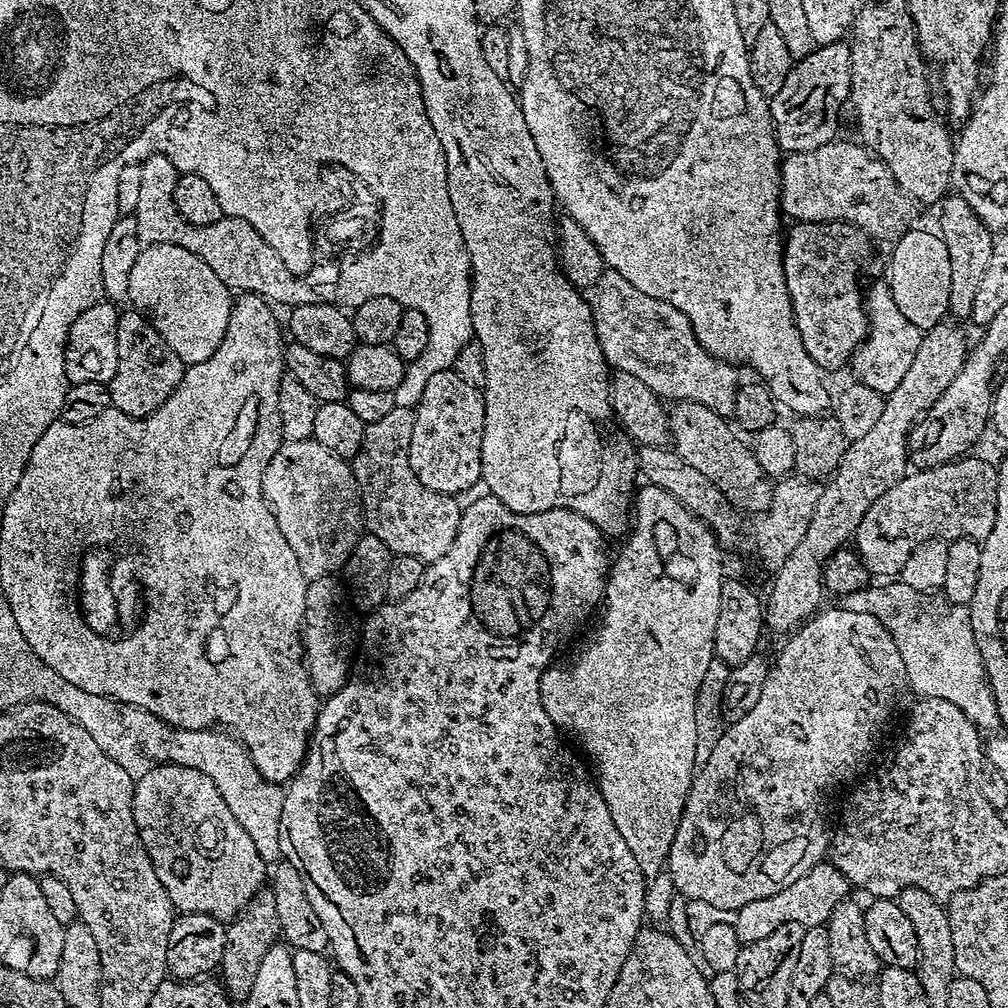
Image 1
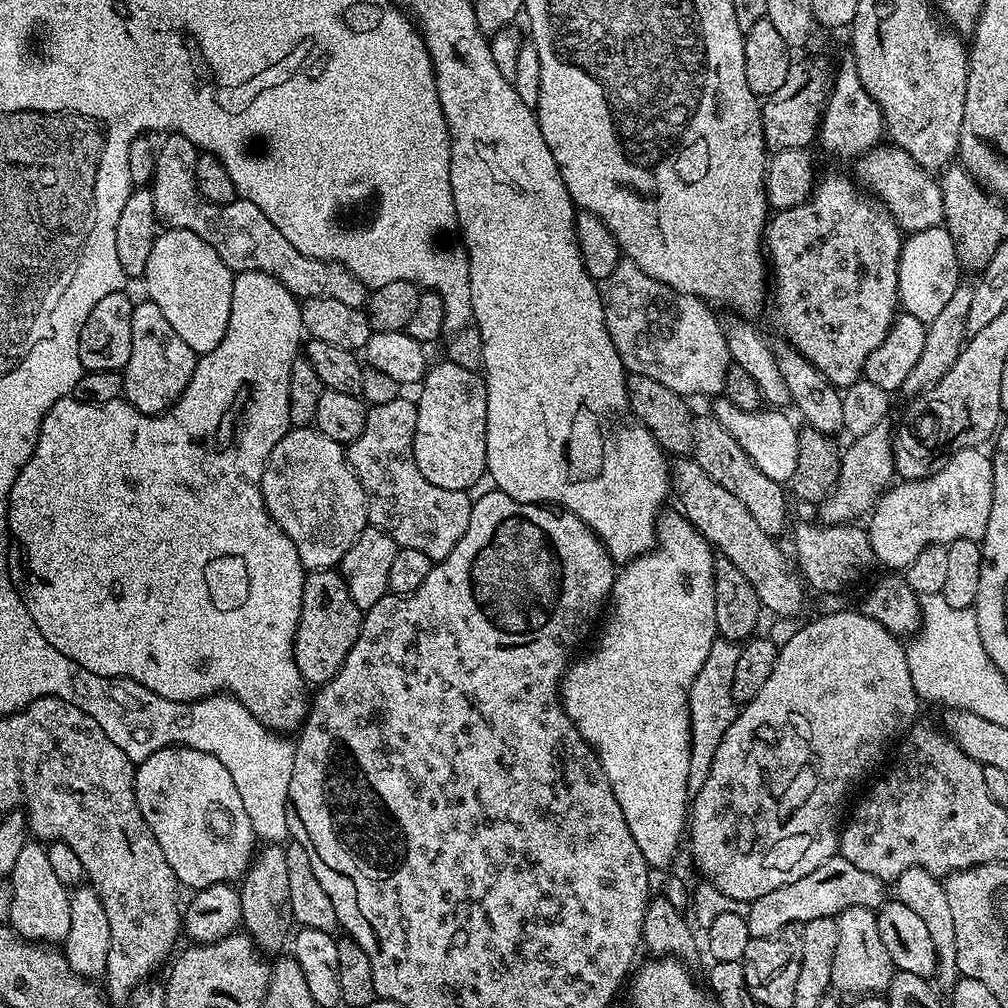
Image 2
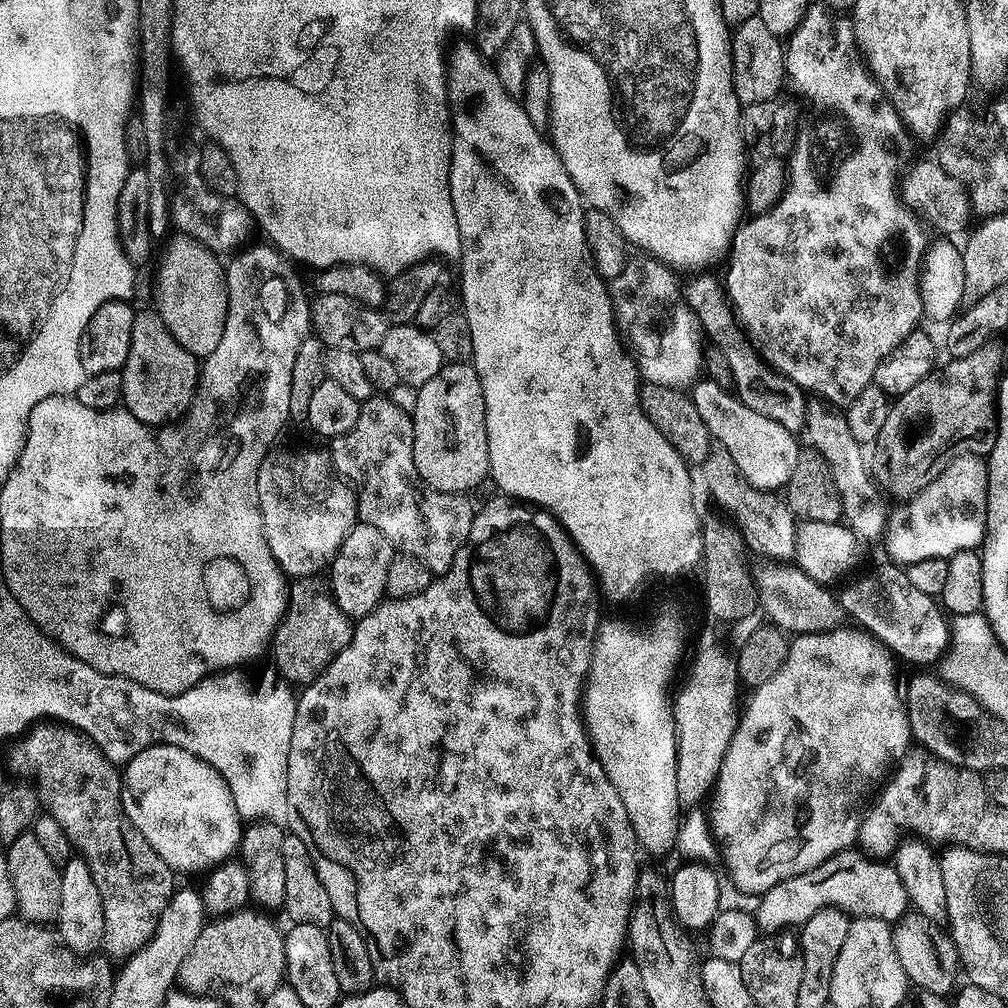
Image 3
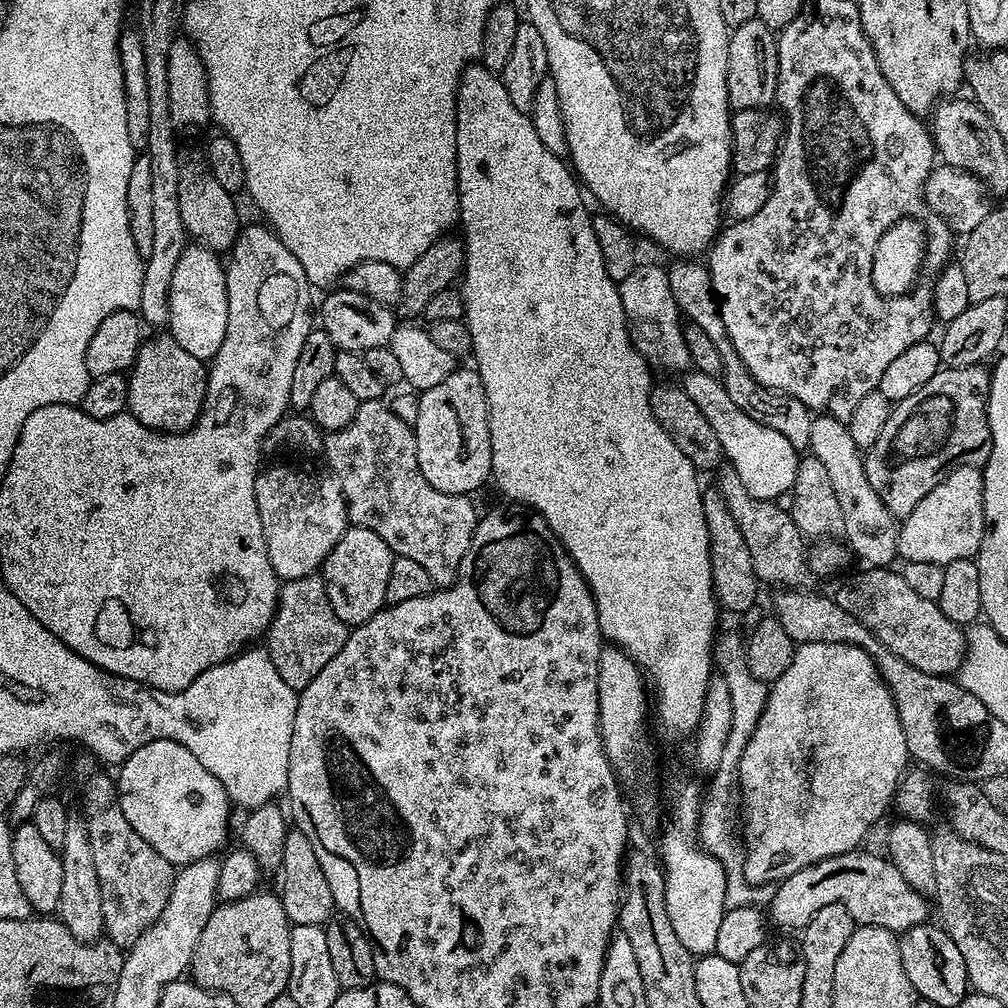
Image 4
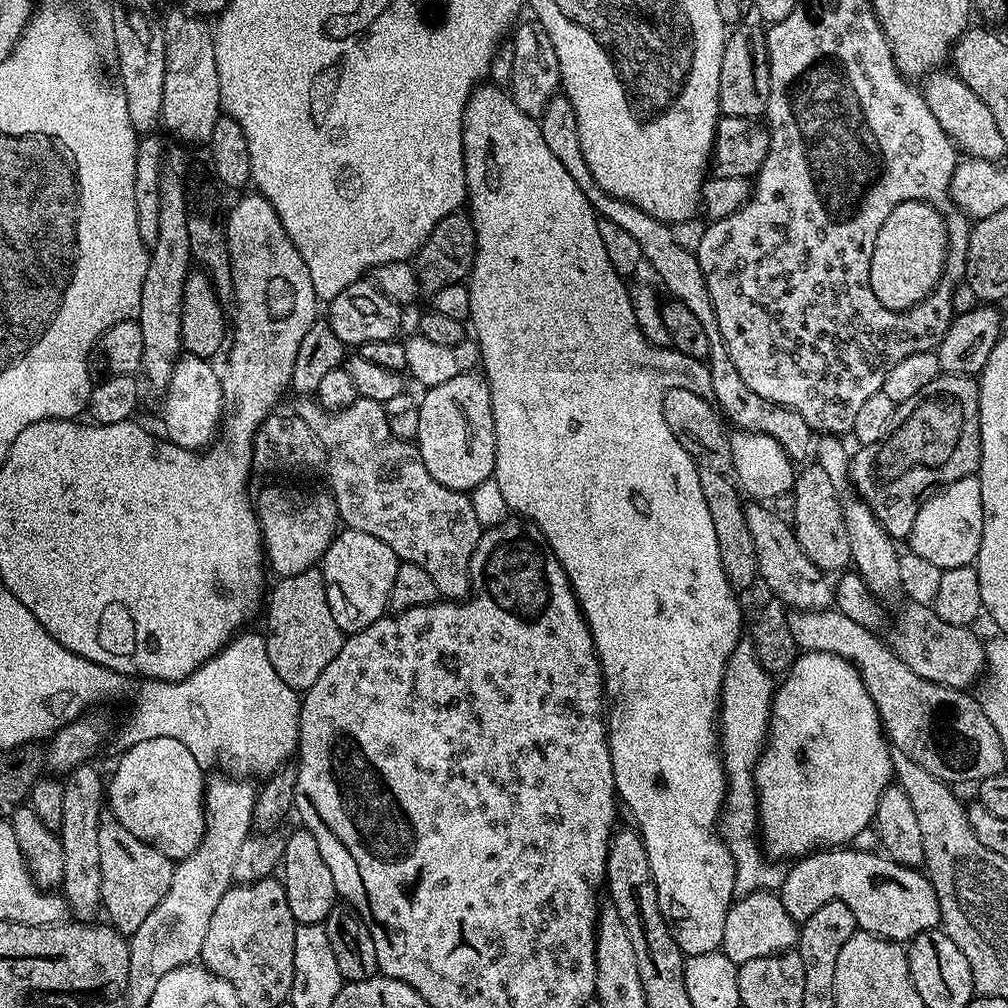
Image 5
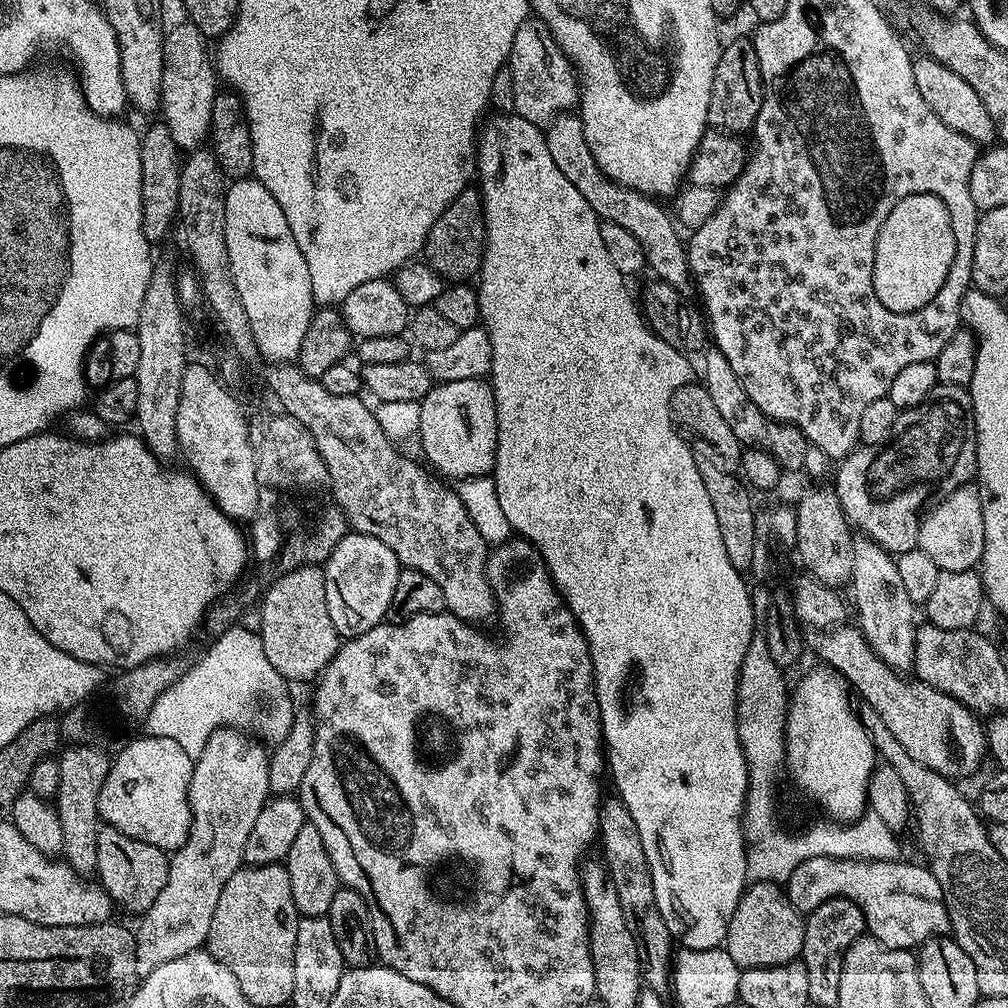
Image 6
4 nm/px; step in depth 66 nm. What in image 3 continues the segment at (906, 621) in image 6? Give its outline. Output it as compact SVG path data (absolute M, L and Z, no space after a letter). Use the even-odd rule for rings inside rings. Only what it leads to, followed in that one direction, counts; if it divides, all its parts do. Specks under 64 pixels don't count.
M823 398L812 399L814 400L807 401L804 414L806 433L808 432L809 438L812 439L809 440L811 447L820 452L822 458L826 458L826 462L832 468L834 486L838 486L840 495L843 523L852 528L863 541L879 541L888 525L890 508L889 505L884 505L879 492L881 489L874 476L868 473L867 466L864 465L865 449L856 441L854 434L850 434L847 415L839 407L829 404Z

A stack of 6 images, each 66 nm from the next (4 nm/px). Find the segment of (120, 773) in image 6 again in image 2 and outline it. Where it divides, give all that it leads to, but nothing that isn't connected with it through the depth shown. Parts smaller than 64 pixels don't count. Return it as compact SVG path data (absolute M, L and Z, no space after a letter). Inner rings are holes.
M165 746L142 760L135 773L136 805L158 846L162 846L162 854L166 854L166 862L170 862L170 870L174 870L177 881L191 890L239 881L254 859L258 837L246 814L244 800L238 798L238 786L234 778L230 778L230 770L222 766L218 758L205 752L183 746Z

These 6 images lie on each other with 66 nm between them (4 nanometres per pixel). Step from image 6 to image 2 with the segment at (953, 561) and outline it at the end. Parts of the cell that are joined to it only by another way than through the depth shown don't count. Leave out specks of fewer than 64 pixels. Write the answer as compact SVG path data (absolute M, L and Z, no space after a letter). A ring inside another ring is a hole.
M983 447L958 450L945 459L944 465L935 474L924 480L906 480L889 487L876 501L871 513L872 521L866 524L870 546L875 559L884 563L888 570L907 569L914 558L929 544L949 545L953 540L979 541L986 534L990 522L992 499L994 498L994 460L984 453Z

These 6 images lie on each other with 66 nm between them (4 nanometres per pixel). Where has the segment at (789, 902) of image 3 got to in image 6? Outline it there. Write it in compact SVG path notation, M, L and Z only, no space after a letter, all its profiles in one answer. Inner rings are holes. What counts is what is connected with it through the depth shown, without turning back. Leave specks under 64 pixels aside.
M829 856L810 858L790 874L786 891L801 914L822 906L822 902L843 896L862 910L867 935L887 948L919 949L932 936L949 931L948 911L942 886L931 868L920 864L900 864L896 860L839 860Z

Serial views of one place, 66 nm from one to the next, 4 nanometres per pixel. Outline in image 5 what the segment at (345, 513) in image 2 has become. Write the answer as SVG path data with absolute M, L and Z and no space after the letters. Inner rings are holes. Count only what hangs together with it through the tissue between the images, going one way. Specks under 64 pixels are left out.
M264 488L260 497L255 497L254 507L260 522L260 534L264 541L267 563L277 577L302 574L308 568L317 567L324 559L324 552L338 531L336 502L327 491L303 492L300 488Z

